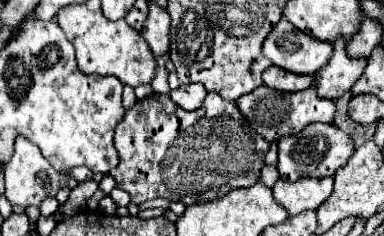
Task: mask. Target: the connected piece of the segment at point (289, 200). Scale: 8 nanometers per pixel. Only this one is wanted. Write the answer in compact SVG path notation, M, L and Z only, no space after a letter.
M302 177L294 183L278 179L272 191L274 191L274 199L280 205L284 205L290 215L298 215L306 209L318 209L332 195L332 187L334 187L332 177L324 177L324 179Z

